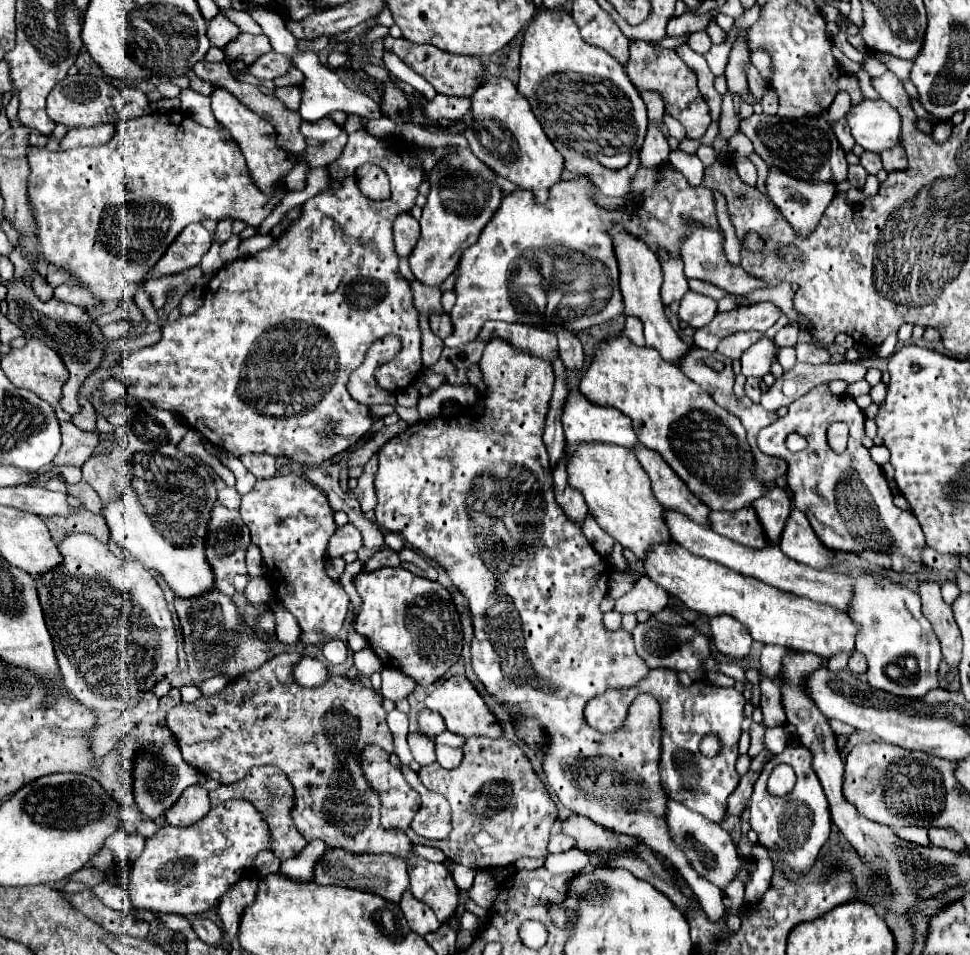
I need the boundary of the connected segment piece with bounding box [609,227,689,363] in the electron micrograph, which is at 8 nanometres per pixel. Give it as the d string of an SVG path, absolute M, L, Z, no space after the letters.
M611 227L609 229L609 237L615 243L615 253L617 253L617 261L619 261L619 285L621 285L621 293L623 293L623 303L625 303L625 315L635 315L643 321L645 327L645 341L649 347L655 347L663 359L677 363L681 359L681 355L685 355L685 351L689 349L677 335L677 331L671 327L671 323L665 317L665 307L661 303L661 281L663 281L663 273L661 273L661 265L659 259L655 255L651 255L649 247L645 247L643 241L639 241L637 237L631 237L623 227Z

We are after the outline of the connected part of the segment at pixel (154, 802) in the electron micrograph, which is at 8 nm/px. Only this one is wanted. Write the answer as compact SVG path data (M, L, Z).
M145 743L145 745L139 745L139 753L133 759L133 797L135 797L135 805L139 807L139 811L143 813L145 819L157 821L177 801L177 797L181 795L183 789L197 783L197 777L199 777L199 771L189 767L181 759L179 747L175 743L163 743L163 745Z

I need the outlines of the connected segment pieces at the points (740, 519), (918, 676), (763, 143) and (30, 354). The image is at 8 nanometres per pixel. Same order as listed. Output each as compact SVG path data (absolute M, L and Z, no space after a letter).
M745 505L741 511L711 511L709 525L715 533L745 547L761 549L767 545L751 505Z
M851 569L857 579L857 591L849 617L859 625L857 651L867 657L867 681L897 697L921 699L939 687L939 665L943 661L931 623L921 613L921 599L905 583L889 577L877 577L867 569Z
M751 115L741 119L741 133L747 135L755 147L755 153L767 163L767 167L777 167L795 179L807 183L843 183L847 179L847 161L841 151L829 123L823 115L781 119L771 115Z
M31 337L25 347L21 349L11 349L3 359L1 359L1 367L7 375L7 379L15 385L15 387L23 387L33 391L35 395L39 395L41 399L45 399L49 405L53 405L57 409L57 417L59 421L71 421L71 415L65 413L63 409L59 409L59 399L61 399L61 387L67 379L67 371L65 365L61 361L61 357L57 355L57 351L53 351L51 347L45 347L45 343L37 337Z

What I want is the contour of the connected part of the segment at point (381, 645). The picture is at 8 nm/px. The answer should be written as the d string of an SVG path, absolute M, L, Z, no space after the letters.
M403 567L361 571L353 579L353 585L363 599L355 631L367 637L385 667L399 669L413 677L417 685L429 687L457 663L463 647L463 631L453 597L443 585L417 577Z

